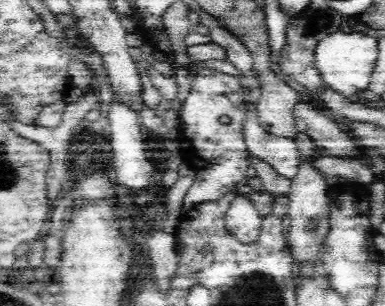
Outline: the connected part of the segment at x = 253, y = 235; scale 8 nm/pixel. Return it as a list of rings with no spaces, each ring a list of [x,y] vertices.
[[[238,192],[234,204],[226,216],[226,228],[234,234],[242,244],[252,246],[260,238],[262,222],[264,222],[262,204],[250,200],[246,194]]]

